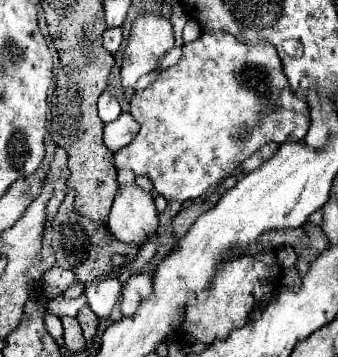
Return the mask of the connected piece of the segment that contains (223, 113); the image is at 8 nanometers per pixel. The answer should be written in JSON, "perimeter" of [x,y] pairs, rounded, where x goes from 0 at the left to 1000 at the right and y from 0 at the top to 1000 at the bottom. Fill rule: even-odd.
{"perimeter":[[[604,90],[580,118],[544,123],[538,146],[521,185],[485,196],[450,241],[391,269],[385,319],[414,342],[414,370],[379,415],[337,431],[349,476],[385,471],[396,487],[438,493],[473,549],[527,566],[609,549],[728,443],[763,426],[775,392],[781,403],[893,392],[917,359],[917,303],[852,246],[834,174],[805,123],[728,123],[686,95]]]}

